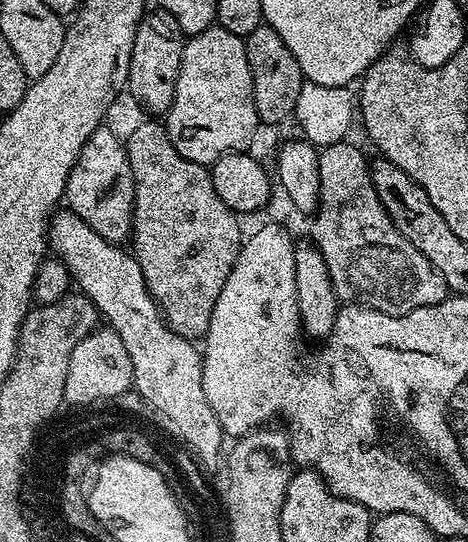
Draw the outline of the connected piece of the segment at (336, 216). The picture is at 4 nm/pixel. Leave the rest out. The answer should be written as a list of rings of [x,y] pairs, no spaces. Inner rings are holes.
[[[347,139],[335,142],[319,154],[319,207],[311,225],[310,240],[325,259],[325,267],[329,267],[336,295],[344,302],[356,301],[394,317],[447,300],[445,279],[393,227],[371,182],[369,157],[349,142]]]

